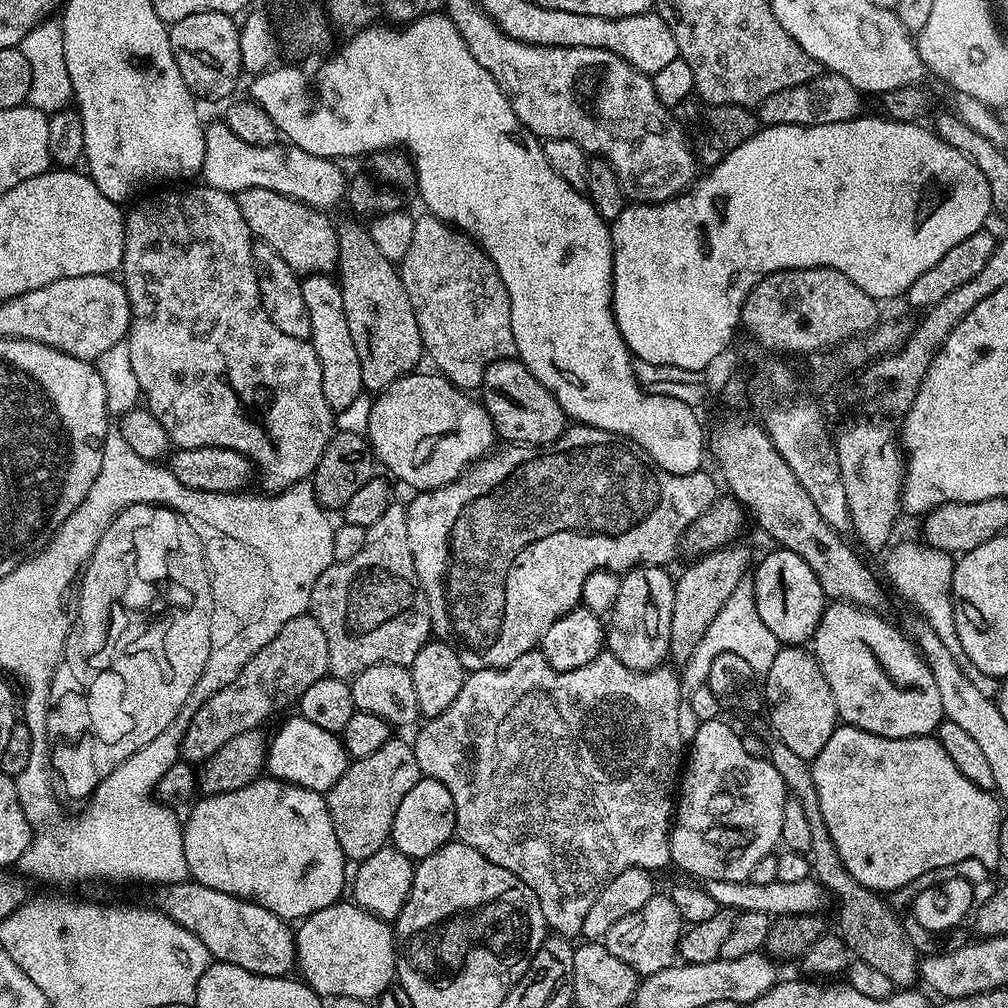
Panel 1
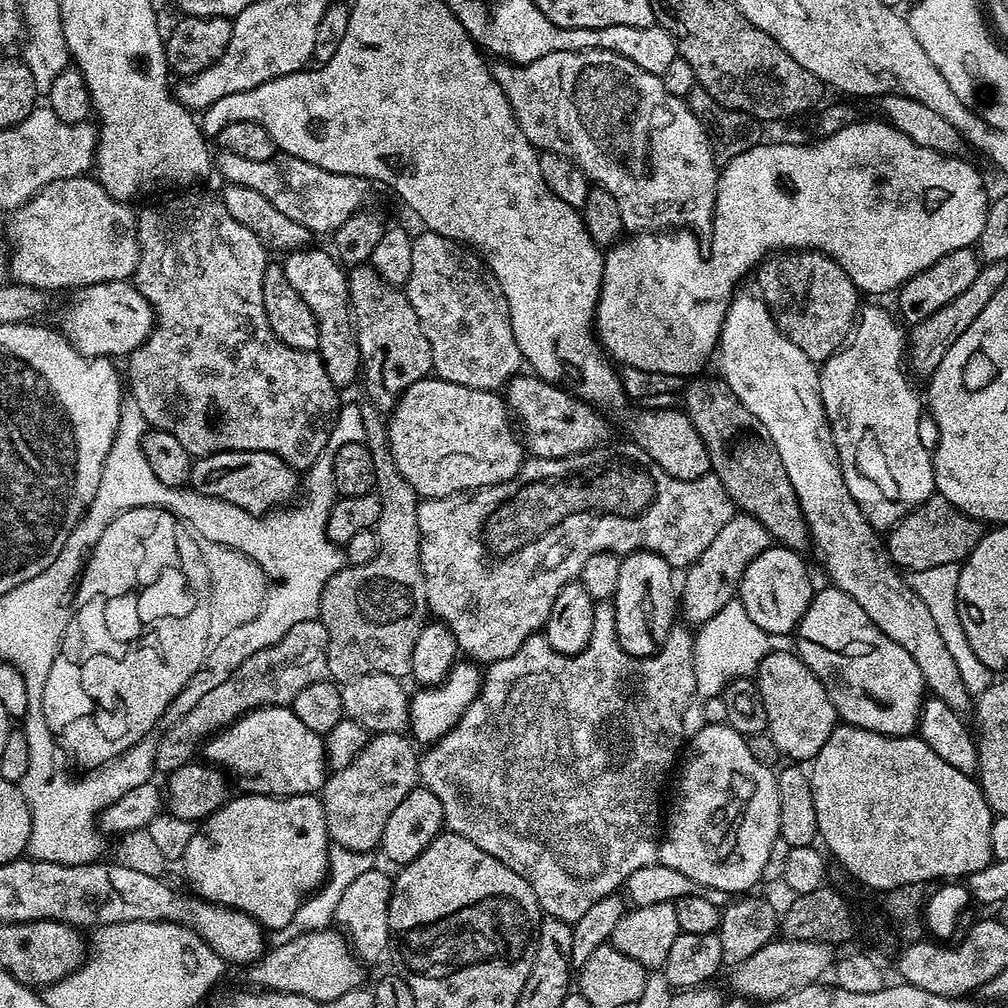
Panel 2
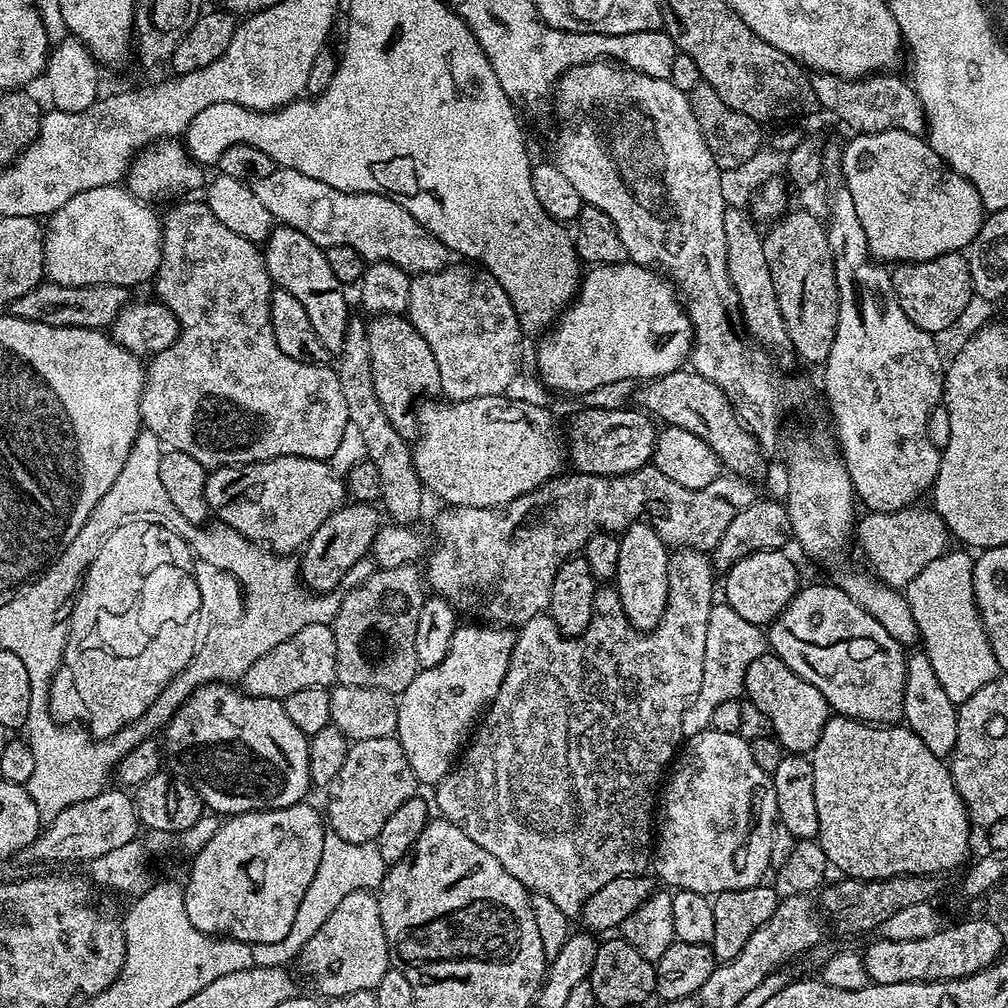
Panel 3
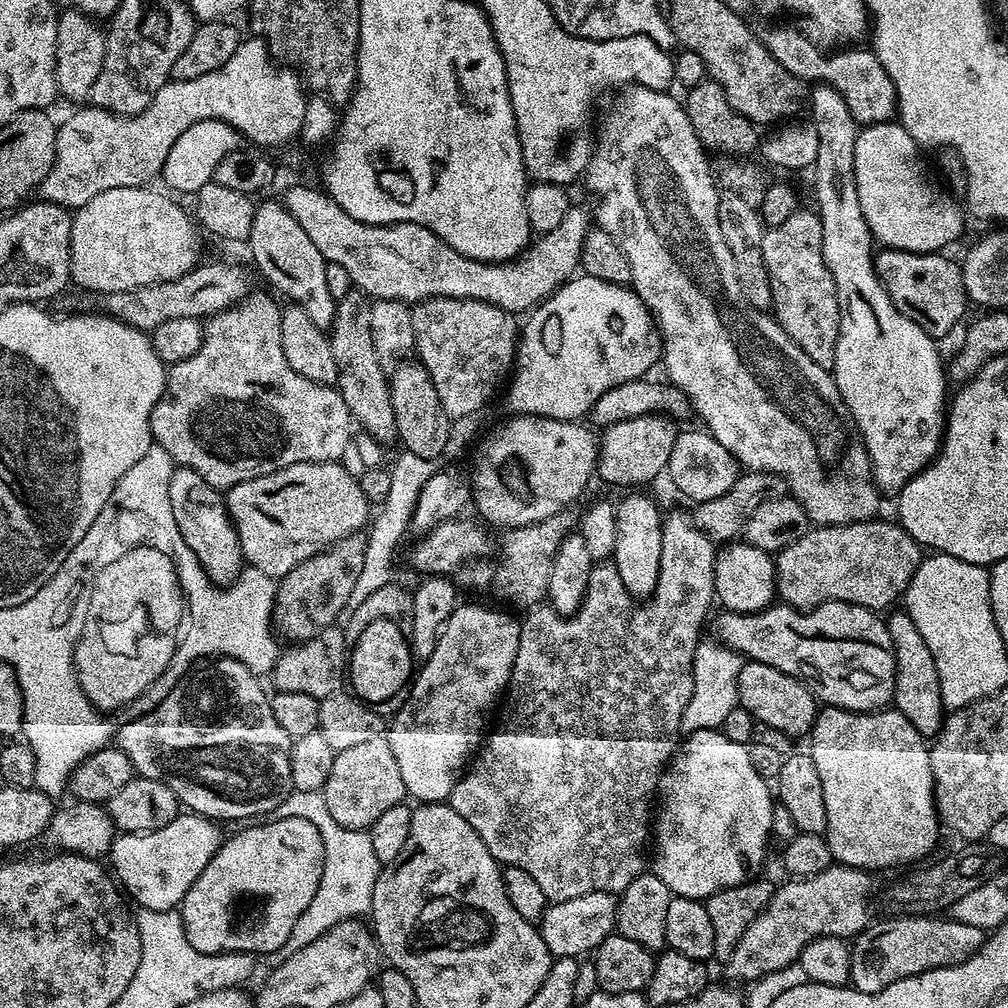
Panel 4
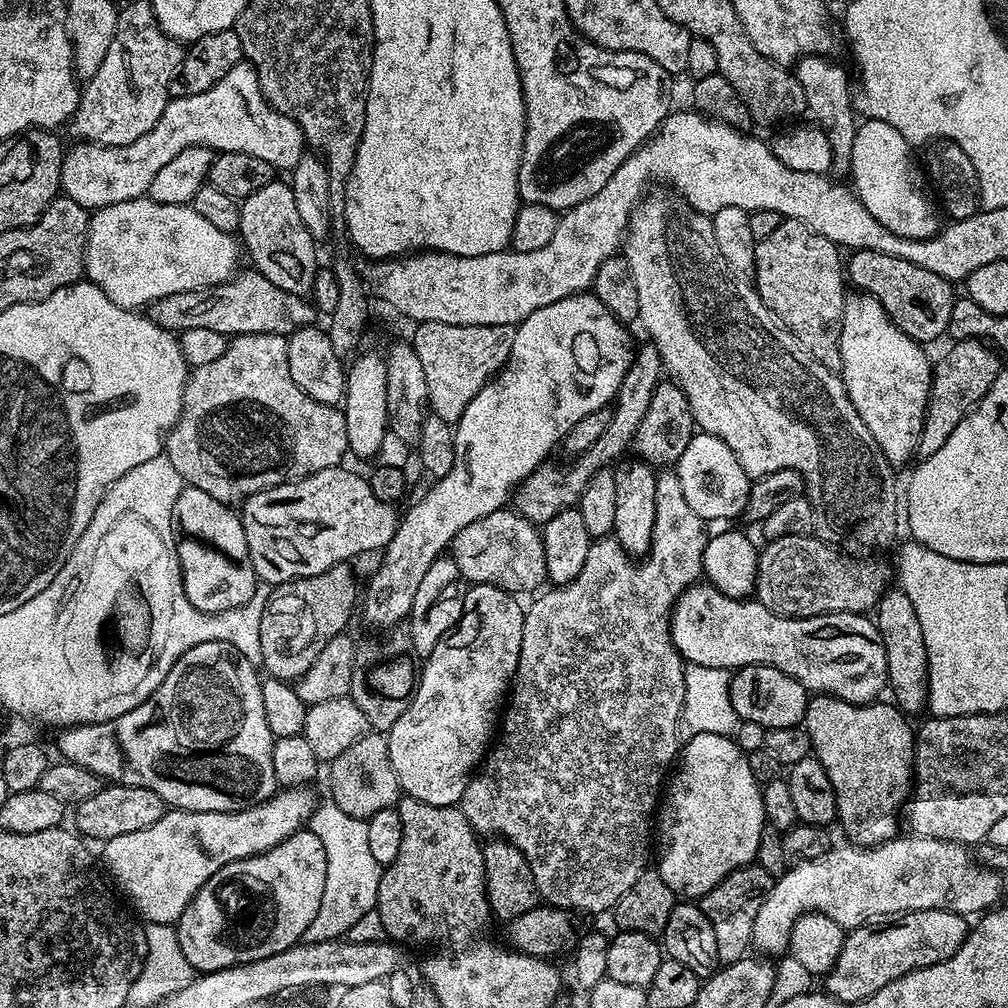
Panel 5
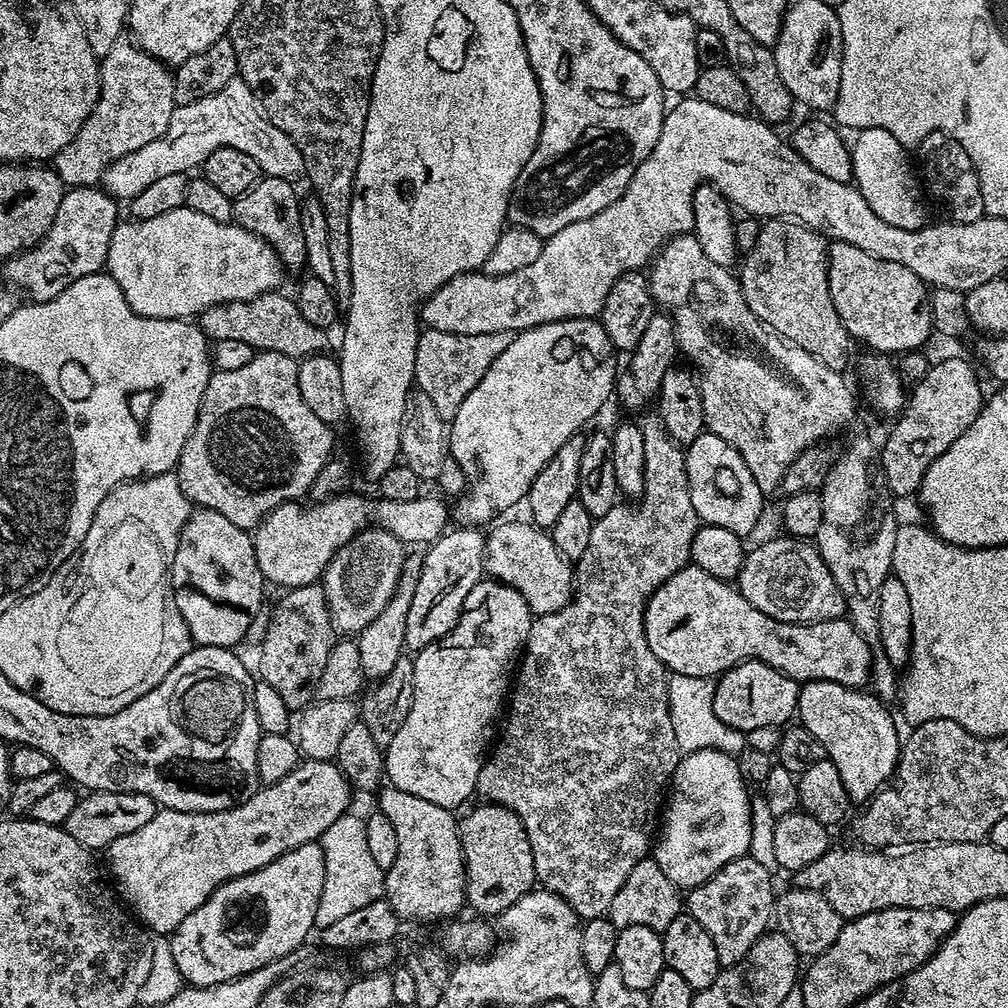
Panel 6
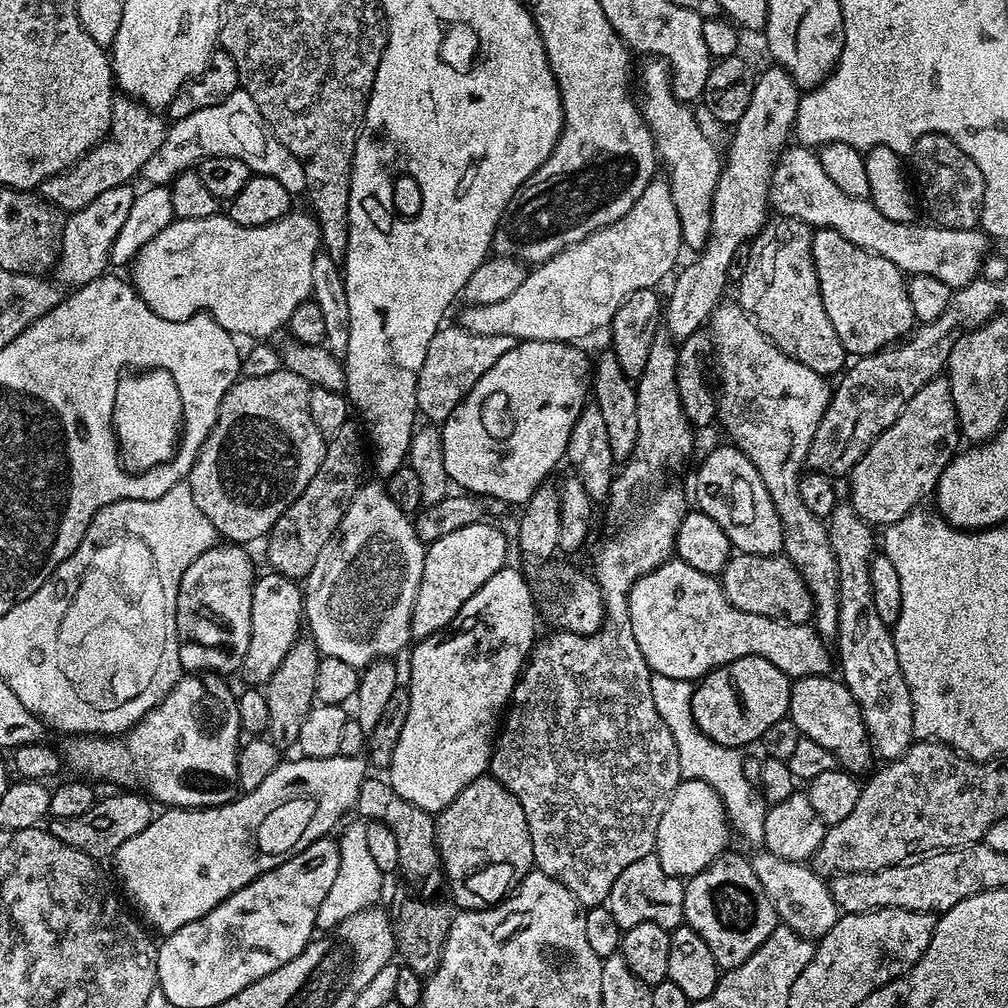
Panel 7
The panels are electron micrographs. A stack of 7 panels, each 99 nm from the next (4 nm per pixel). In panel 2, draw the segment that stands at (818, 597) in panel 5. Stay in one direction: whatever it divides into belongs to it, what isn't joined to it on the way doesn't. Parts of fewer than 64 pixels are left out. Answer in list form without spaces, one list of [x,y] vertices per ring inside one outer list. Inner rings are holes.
[[[938,494],[929,495],[921,499],[920,505],[906,518],[896,523],[886,536],[886,551],[888,559],[901,570],[917,572],[918,570],[930,570],[930,566],[946,566],[947,564],[960,564],[978,546],[982,535],[981,521],[975,520],[973,516],[967,516],[965,512],[959,512],[946,498]]]

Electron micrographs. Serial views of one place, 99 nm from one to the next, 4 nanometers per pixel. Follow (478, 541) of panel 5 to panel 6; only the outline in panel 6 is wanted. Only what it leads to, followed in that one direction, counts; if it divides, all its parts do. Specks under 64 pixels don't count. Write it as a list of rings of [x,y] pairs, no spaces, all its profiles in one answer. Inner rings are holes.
[[[512,520],[509,524],[497,523],[495,527],[487,533],[484,542],[484,571],[493,581],[499,581],[526,598],[526,606],[532,611],[533,617],[554,614],[568,605],[574,591],[574,568],[554,546],[551,535],[545,529],[537,528],[531,522],[523,524],[520,520]]]

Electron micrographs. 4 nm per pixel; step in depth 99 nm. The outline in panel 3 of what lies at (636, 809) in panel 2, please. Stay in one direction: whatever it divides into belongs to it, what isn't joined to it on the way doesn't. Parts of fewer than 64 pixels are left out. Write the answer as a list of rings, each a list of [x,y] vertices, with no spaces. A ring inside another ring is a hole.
[[[693,548],[675,549],[668,558],[668,597],[666,598],[664,617],[660,619],[658,626],[653,628],[651,632],[637,632],[632,627],[632,623],[626,618],[626,610],[622,610],[620,595],[616,593],[615,587],[612,586],[597,587],[594,594],[594,610],[590,618],[590,626],[586,626],[586,630],[581,636],[564,636],[558,630],[558,626],[551,616],[547,614],[535,616],[530,618],[530,622],[519,625],[516,632],[516,645],[510,654],[510,666],[506,670],[506,678],[502,678],[502,686],[498,690],[494,702],[488,707],[488,711],[484,713],[479,721],[474,735],[467,741],[466,747],[462,752],[462,759],[453,767],[451,772],[446,773],[441,778],[439,784],[435,785],[436,804],[434,800],[434,808],[435,811],[436,808],[440,811],[437,813],[443,819],[448,820],[454,826],[458,826],[462,830],[462,834],[466,834],[466,838],[474,838],[474,842],[478,842],[478,846],[482,846],[482,850],[487,850],[489,854],[494,854],[494,858],[498,858],[498,862],[502,862],[502,866],[506,866],[506,870],[510,870],[510,874],[514,874],[514,878],[518,878],[518,882],[522,882],[529,893],[550,898],[550,902],[554,902],[554,906],[558,906],[558,910],[562,910],[570,918],[575,917],[575,912],[576,915],[583,913],[584,904],[592,897],[594,890],[602,890],[602,886],[606,886],[606,882],[610,882],[619,876],[635,876],[643,873],[647,869],[644,868],[647,864],[649,867],[650,853],[654,848],[654,809],[658,804],[658,789],[665,779],[666,769],[673,763],[674,757],[682,744],[682,714],[686,714],[686,710],[691,706],[693,698],[696,697],[698,690],[702,686],[702,666],[706,666],[706,626],[710,622],[710,610],[714,603],[714,597],[712,597],[712,574],[714,575],[714,567],[709,553],[699,552]]]

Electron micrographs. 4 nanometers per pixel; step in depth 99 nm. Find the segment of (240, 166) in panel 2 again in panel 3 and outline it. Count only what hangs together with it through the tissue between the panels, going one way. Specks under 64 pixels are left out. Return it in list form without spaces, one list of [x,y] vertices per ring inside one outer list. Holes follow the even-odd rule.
[[[276,167],[261,180],[251,181],[254,194],[270,210],[273,221],[293,228],[322,249],[350,246],[366,262],[393,264],[409,274],[437,272],[449,267],[450,253],[396,200],[375,192],[343,192],[326,186],[318,178],[298,174],[298,170]],[[449,259],[449,260],[448,260]]]

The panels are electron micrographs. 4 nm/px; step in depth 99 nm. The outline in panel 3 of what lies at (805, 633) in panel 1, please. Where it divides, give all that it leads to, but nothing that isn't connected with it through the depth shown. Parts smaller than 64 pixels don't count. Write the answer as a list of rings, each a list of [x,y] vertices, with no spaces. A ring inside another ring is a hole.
[[[787,551],[756,552],[742,558],[726,572],[723,599],[746,622],[754,622],[761,626],[771,625],[781,610],[796,597],[802,579],[796,573],[796,564],[787,556]]]

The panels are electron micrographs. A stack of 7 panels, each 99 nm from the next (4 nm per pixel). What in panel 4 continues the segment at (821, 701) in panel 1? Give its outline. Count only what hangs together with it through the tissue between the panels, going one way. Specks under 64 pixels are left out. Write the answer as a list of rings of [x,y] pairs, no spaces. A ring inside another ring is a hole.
[[[748,660],[738,674],[739,707],[748,711],[753,721],[774,726],[774,730],[782,730],[793,738],[807,737],[816,720],[818,701],[812,691],[801,680],[795,680],[790,674],[778,670],[774,666],[766,666],[757,660]]]

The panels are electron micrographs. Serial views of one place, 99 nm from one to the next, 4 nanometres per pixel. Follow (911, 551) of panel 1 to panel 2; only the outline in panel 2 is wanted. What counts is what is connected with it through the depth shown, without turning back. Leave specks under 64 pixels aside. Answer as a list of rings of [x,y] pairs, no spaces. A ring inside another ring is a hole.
[[[947,564],[946,566],[930,566],[930,570],[908,572],[906,579],[914,590],[914,594],[918,594],[918,598],[922,598],[922,602],[930,609],[930,615],[934,617],[934,623],[938,625],[938,631],[942,633],[946,647],[950,649],[966,690],[970,694],[979,694],[994,683],[994,673],[980,661],[978,654],[974,654],[970,641],[966,638],[966,630],[962,630],[962,618],[958,618],[958,598],[956,597],[959,573],[960,564]]]

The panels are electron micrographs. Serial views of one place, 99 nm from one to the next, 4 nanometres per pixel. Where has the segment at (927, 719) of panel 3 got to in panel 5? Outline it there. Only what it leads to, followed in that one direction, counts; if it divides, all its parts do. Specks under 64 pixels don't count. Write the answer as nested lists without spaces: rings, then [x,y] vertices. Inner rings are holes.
[[[899,588],[889,589],[876,603],[874,619],[886,650],[887,687],[890,692],[892,688],[891,699],[905,714],[923,713],[928,707],[928,659],[926,642],[922,638],[922,625],[918,623],[918,614],[910,598]]]

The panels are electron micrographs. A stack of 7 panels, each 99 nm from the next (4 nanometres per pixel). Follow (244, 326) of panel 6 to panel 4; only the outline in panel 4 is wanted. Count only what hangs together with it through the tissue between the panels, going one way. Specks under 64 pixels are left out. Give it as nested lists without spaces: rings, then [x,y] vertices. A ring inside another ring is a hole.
[[[201,263],[182,278],[170,282],[158,282],[150,286],[138,286],[134,290],[106,292],[99,297],[105,313],[123,324],[138,328],[141,332],[151,333],[153,328],[162,326],[162,322],[171,322],[173,318],[194,318],[203,321],[227,308],[235,308],[249,295],[248,272],[236,264]]]

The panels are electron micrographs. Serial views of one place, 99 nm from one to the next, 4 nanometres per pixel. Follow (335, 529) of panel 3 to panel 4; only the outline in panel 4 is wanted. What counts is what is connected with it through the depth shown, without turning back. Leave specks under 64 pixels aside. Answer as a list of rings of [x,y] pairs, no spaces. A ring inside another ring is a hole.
[[[363,535],[347,536],[334,542],[314,558],[294,566],[290,574],[279,577],[276,585],[274,624],[289,636],[289,641],[309,640],[323,628],[337,623],[340,611],[349,607],[354,582],[361,573],[367,542]]]

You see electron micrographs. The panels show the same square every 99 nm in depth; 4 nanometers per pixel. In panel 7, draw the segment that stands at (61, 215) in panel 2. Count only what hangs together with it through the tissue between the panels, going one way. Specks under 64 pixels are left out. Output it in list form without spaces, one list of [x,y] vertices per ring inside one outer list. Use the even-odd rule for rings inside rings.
[[[293,210],[282,218],[278,218],[276,223],[262,226],[238,226],[238,222],[231,220],[227,214],[217,214],[210,218],[190,218],[189,220],[173,219],[172,224],[166,226],[166,230],[162,230],[162,234],[154,234],[154,238],[150,238],[150,242],[146,242],[134,257],[130,265],[130,271],[132,271],[130,280],[138,295],[146,302],[146,306],[150,306],[150,310],[154,310],[154,314],[158,314],[163,320],[188,320],[191,316],[207,314],[214,318],[214,322],[218,322],[218,326],[222,326],[237,338],[253,336],[251,338],[253,341],[264,342],[272,338],[268,336],[274,335],[280,327],[283,329],[288,319],[294,314],[294,310],[298,310],[298,306],[302,306],[302,302],[306,302],[311,297],[314,258],[321,248],[320,227],[315,215],[308,210],[305,212]]]

